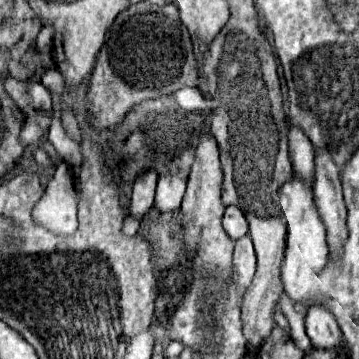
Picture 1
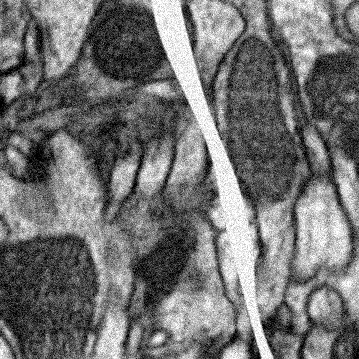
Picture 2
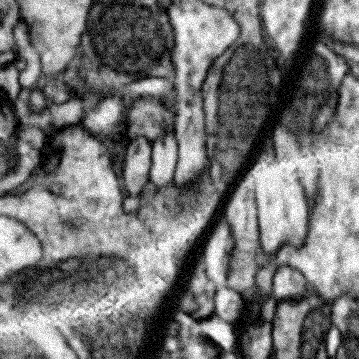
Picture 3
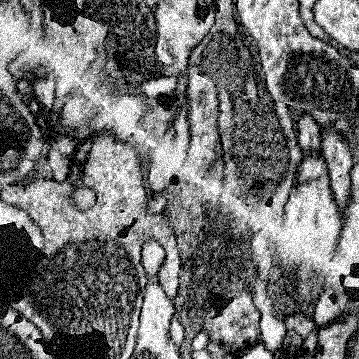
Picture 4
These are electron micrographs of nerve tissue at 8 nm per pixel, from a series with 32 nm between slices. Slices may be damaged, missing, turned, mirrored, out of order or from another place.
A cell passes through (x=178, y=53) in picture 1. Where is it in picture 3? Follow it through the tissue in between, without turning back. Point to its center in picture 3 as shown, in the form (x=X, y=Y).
(x=126, y=36)

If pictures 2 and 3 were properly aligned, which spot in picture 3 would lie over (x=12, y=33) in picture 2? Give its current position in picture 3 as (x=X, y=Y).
(x=1, y=28)

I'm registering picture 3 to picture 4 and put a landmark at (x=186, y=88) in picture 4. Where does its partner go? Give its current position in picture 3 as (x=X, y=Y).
(x=172, y=88)

